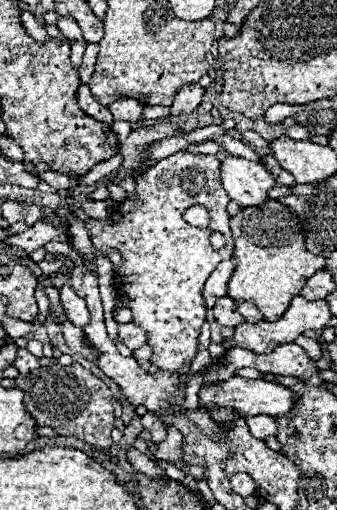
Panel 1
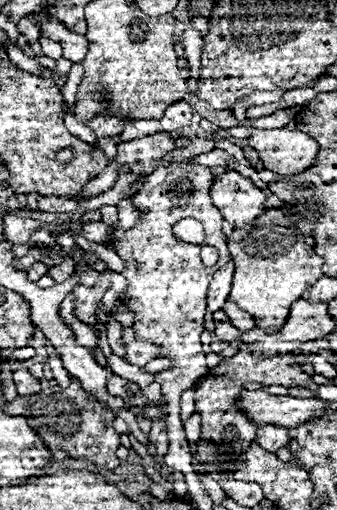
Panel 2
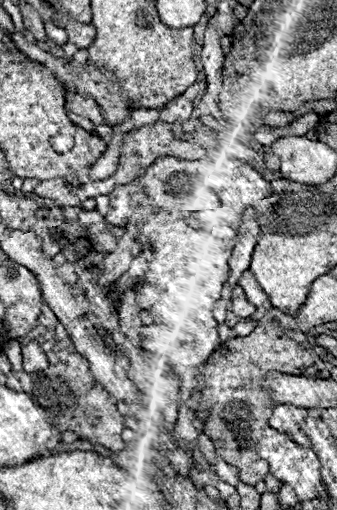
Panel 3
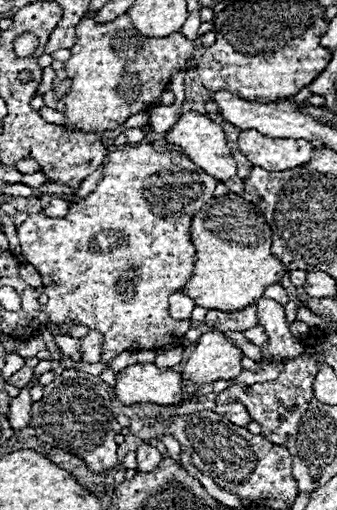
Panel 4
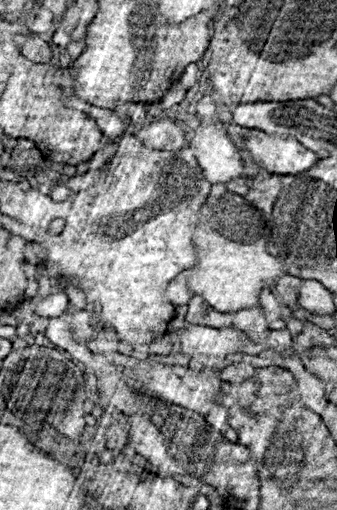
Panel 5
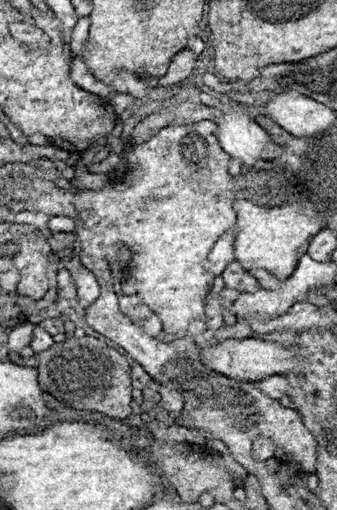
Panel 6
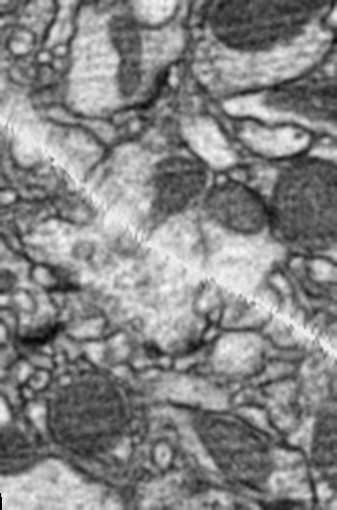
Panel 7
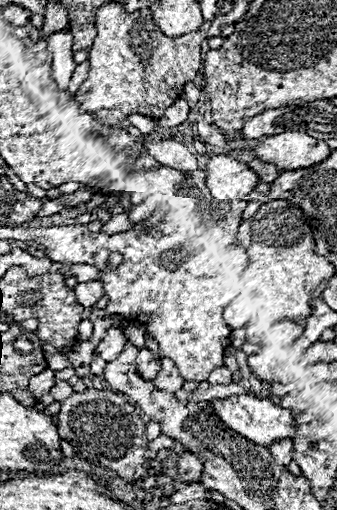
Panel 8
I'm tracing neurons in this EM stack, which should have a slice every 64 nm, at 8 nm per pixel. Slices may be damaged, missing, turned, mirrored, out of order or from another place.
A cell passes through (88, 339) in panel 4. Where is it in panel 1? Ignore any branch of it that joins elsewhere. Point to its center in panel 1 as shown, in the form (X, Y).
(131, 335)

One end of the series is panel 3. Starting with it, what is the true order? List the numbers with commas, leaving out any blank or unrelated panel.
3, 2, 1, 6, 8, 5, 7, 4

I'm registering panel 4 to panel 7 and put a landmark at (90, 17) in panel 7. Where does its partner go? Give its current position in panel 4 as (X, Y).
(93, 24)

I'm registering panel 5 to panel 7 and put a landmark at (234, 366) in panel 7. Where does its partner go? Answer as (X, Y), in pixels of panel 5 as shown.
(197, 361)

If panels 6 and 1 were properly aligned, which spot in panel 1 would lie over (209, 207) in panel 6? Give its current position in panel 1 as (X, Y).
(204, 242)

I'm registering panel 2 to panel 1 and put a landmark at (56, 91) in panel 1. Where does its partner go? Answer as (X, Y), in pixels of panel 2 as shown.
(42, 115)

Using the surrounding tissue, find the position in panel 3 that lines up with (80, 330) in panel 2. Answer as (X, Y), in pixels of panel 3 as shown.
(91, 311)

